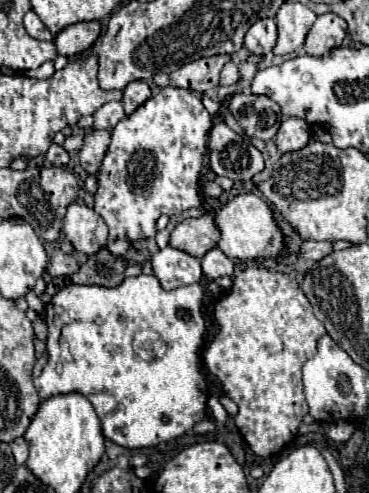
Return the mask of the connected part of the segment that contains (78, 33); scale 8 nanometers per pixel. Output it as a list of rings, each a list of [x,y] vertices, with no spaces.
[[[96,20],[78,22],[78,24],[64,28],[54,38],[54,44],[58,48],[58,54],[72,58],[72,56],[88,50],[96,42],[98,36],[100,36],[100,22],[96,22]]]

